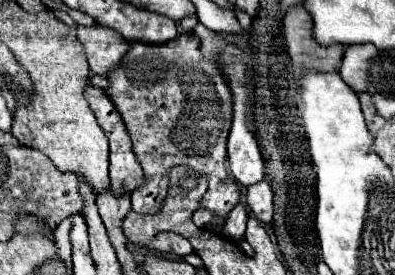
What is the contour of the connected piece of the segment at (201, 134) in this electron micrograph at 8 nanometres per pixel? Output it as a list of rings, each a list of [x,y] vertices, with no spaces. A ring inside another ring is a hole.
[[[182,34],[176,40],[160,46],[132,42],[122,62],[114,66],[106,78],[108,88],[104,92],[122,116],[132,140],[132,150],[144,170],[144,182],[132,192],[132,210],[140,214],[152,214],[154,210],[158,210],[170,186],[170,170],[174,166],[186,166],[208,178],[208,190],[200,200],[198,208],[208,210],[216,218],[226,222],[240,200],[240,188],[232,178],[228,178],[226,170],[226,138],[232,120],[230,90],[220,72],[216,70],[216,64],[202,58],[198,40],[190,34]]]

